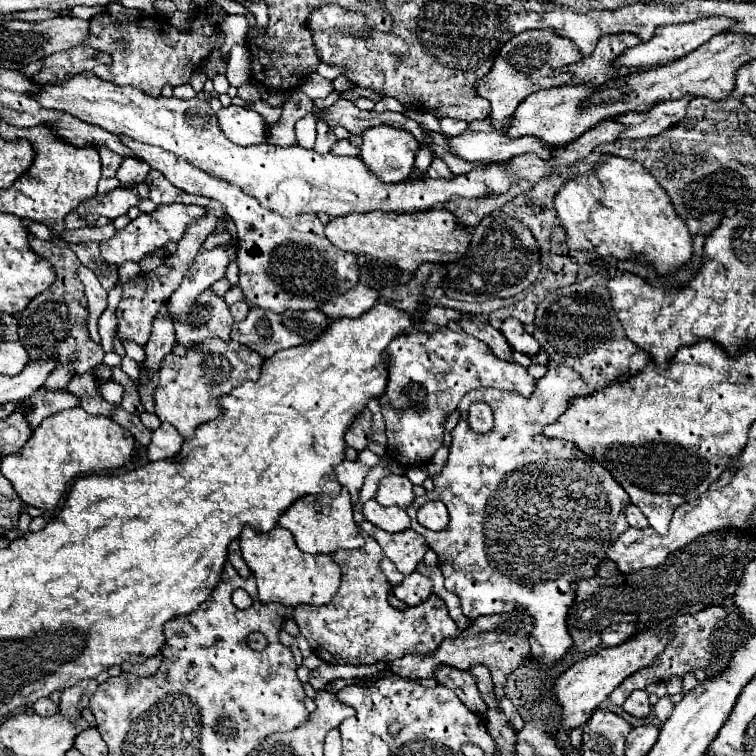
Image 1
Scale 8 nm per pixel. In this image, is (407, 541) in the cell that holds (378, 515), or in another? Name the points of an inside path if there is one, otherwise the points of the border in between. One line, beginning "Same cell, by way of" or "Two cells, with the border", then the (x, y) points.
Two cells, with the border (364, 519), (374, 524), (375, 527), (392, 534), (405, 532), (408, 528), (411, 528)

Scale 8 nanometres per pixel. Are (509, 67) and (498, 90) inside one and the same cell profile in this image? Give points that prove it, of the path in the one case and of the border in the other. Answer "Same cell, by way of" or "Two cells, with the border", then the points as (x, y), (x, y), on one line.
Same cell, by way of (508, 82)

